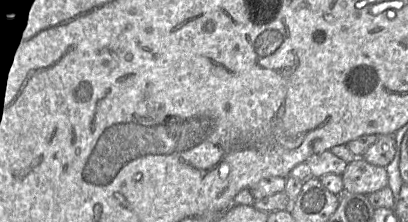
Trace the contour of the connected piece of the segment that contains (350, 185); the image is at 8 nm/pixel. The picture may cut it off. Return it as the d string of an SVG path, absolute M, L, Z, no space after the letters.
M363 158L349 163L341 176L344 192L368 195L388 186L386 167L372 165Z

